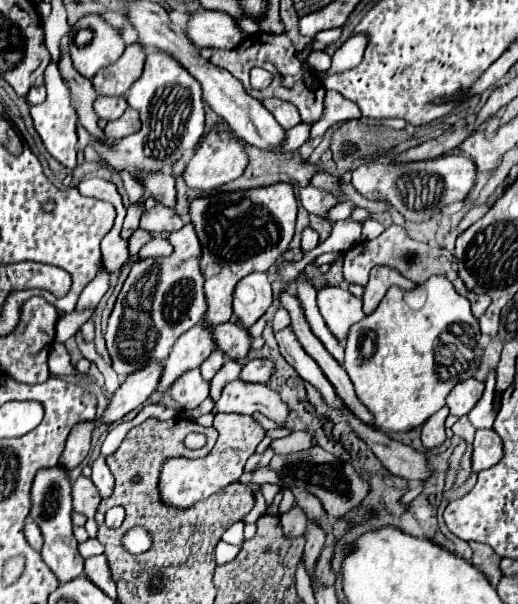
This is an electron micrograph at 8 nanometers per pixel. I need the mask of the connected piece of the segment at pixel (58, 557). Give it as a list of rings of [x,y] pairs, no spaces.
[[[51,466],[51,468],[41,468],[35,474],[33,488],[31,488],[31,518],[35,524],[39,524],[41,534],[43,534],[43,550],[41,558],[43,562],[51,568],[51,572],[59,578],[59,582],[69,582],[71,578],[77,578],[83,574],[83,558],[77,550],[77,540],[73,536],[73,524],[71,524],[71,480],[69,480],[69,470],[65,466]]]

